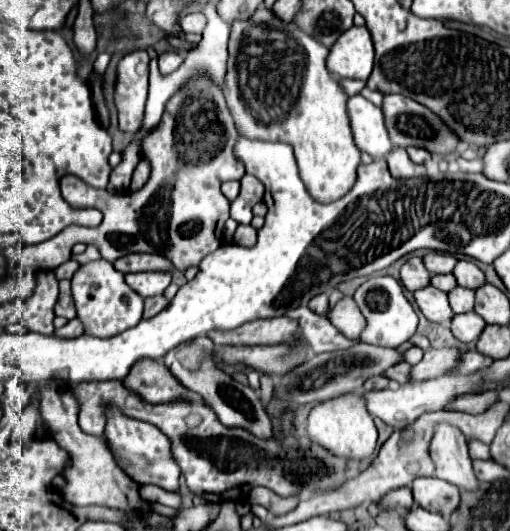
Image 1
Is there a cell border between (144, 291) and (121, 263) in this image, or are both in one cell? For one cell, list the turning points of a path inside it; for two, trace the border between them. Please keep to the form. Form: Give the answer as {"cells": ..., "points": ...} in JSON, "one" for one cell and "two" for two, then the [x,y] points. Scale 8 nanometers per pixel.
{"cells":"two","points":[[125,275],[134,272],[151,271],[172,273]]}

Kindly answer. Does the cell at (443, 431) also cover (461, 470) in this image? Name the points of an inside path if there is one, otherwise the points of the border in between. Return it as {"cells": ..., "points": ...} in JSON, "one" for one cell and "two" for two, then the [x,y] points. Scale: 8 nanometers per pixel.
{"cells":"one","points":[[459,471]]}

